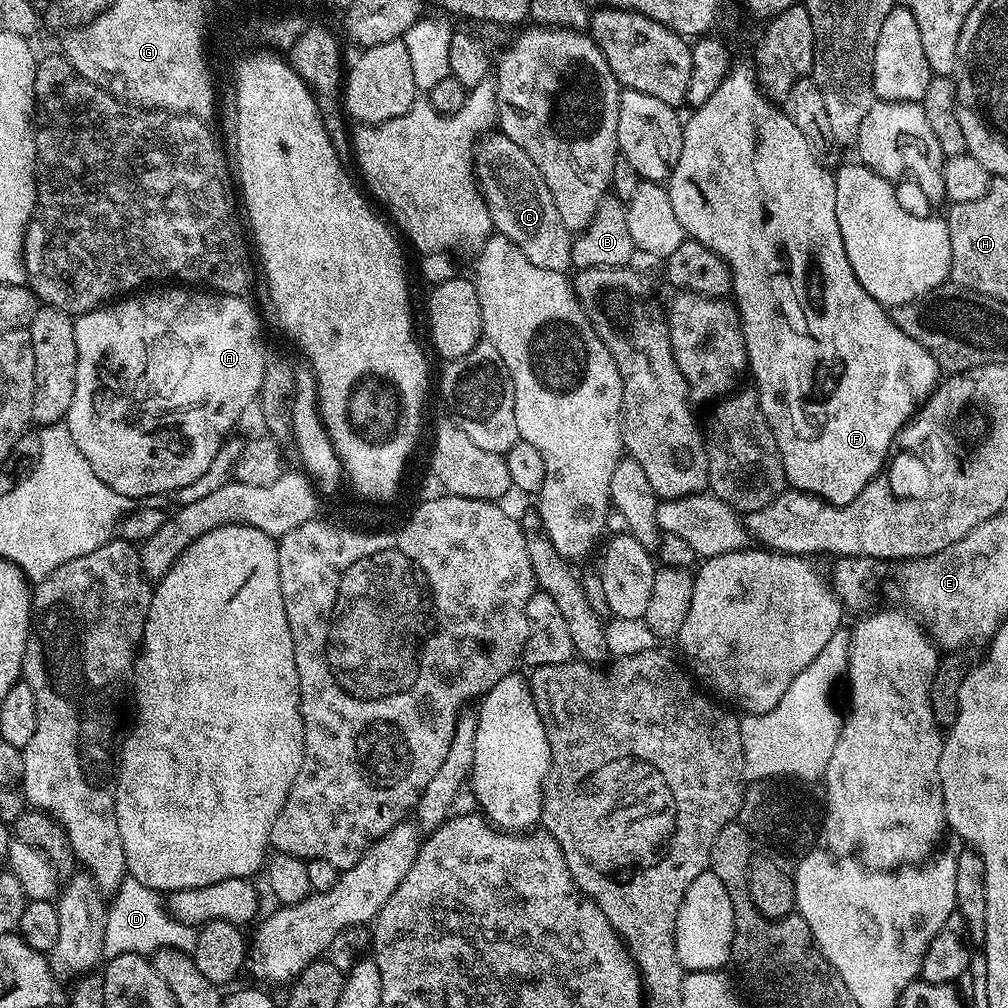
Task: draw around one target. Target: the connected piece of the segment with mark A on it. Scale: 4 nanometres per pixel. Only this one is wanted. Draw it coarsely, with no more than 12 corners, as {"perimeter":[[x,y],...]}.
{"perimeter":[[243,296],[74,319],[66,423],[118,494],[209,470],[264,373]]}

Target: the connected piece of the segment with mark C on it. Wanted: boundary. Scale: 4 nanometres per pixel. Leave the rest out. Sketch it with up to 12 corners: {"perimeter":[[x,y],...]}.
{"perimeter":[[499,130],[474,175],[492,227],[567,273],[572,238],[538,166]]}

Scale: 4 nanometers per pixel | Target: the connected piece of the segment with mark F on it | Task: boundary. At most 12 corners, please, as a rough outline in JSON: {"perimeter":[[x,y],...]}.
{"perimeter":[[751,67],[666,187],[732,271],[785,481],[881,475],[940,384]]}

